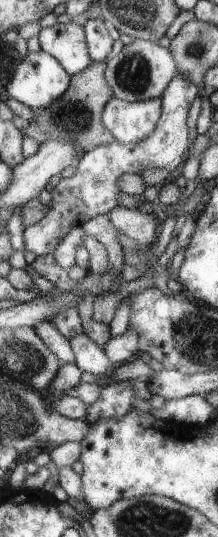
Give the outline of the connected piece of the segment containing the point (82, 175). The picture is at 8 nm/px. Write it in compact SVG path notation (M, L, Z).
M178 72L161 96L163 114L160 115L155 131L146 140L140 140L136 146L132 146L114 139L114 142L106 146L98 146L86 152L74 167L74 174L61 179L51 191L52 204L48 214L45 214L44 218L36 224L30 224L24 229L26 250L33 252L36 256L52 254L71 230L95 216L107 215L114 208L118 208L120 194L122 194L118 188L118 178L122 178L122 175L140 175L148 168L166 168L170 172L178 168L187 159L187 152L192 146L186 119L190 106L198 94L201 94L201 91L196 84L190 82L182 72Z

